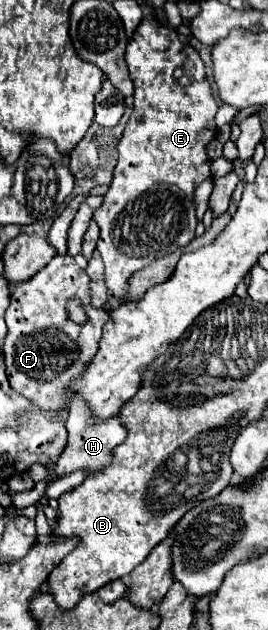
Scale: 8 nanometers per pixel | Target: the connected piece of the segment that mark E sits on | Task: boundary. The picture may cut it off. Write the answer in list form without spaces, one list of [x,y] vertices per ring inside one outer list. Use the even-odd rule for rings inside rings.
[[[154,18],[142,20],[134,32],[126,48],[126,64],[134,82],[134,110],[118,144],[120,156],[114,168],[112,184],[104,194],[102,206],[94,212],[94,220],[100,226],[96,250],[104,260],[106,286],[112,296],[124,296],[128,288],[128,276],[152,264],[156,254],[176,252],[194,238],[198,224],[194,214],[194,188],[210,178],[210,158],[206,154],[206,144],[216,136],[214,114],[218,110],[218,104],[210,94],[210,84],[206,82],[204,62],[198,52],[184,44],[172,28],[168,30]]]

